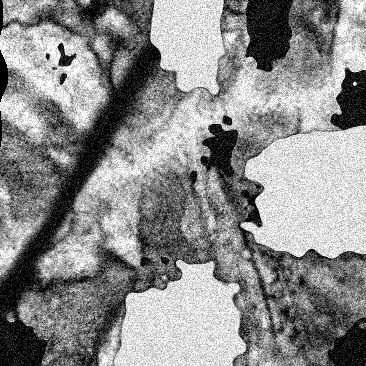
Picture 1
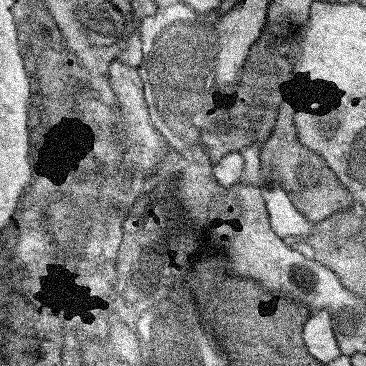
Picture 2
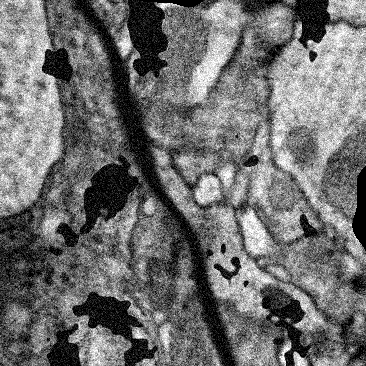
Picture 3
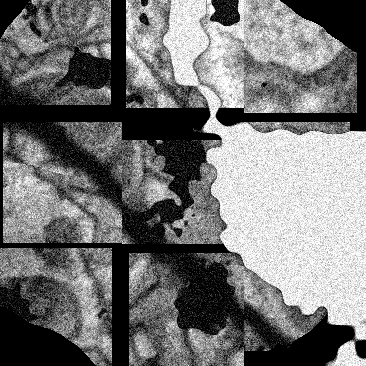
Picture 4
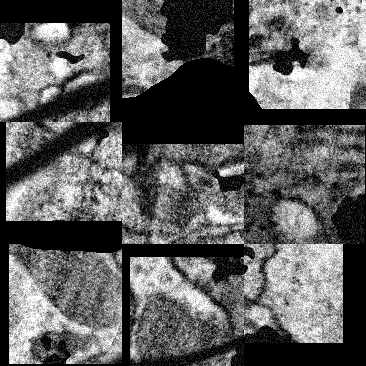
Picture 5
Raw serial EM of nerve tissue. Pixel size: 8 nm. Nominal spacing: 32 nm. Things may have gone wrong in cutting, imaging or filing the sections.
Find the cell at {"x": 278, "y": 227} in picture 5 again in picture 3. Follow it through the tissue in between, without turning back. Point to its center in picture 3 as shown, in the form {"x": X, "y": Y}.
{"x": 16, "y": 315}

